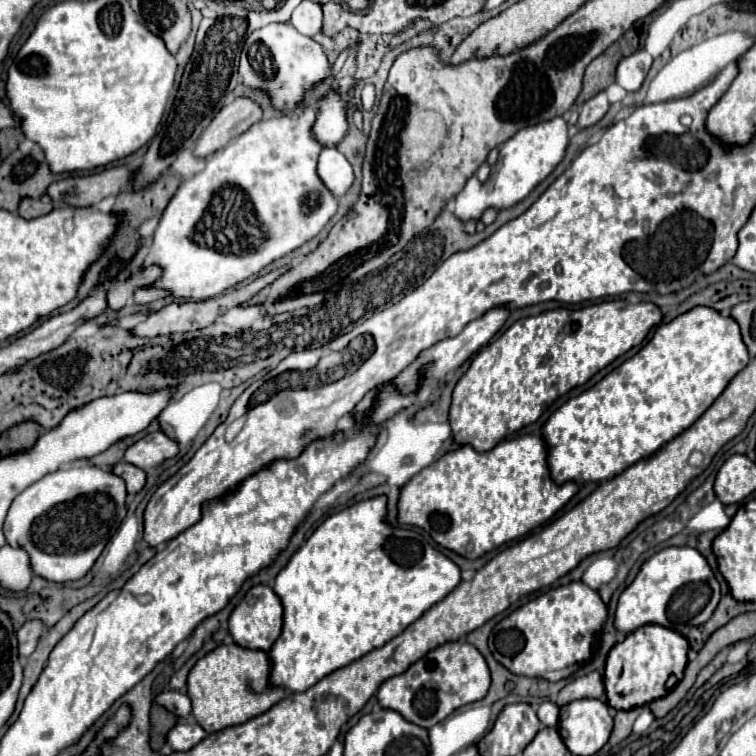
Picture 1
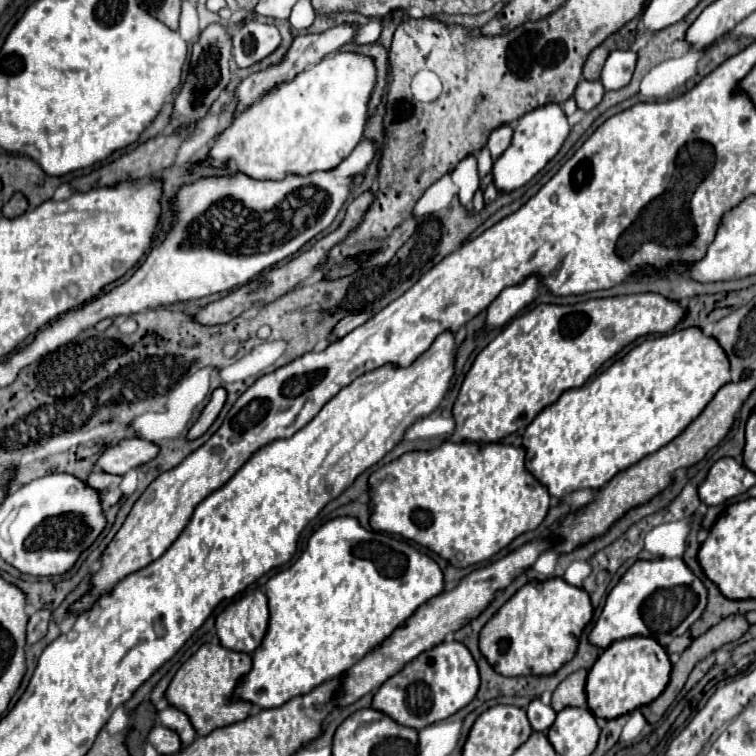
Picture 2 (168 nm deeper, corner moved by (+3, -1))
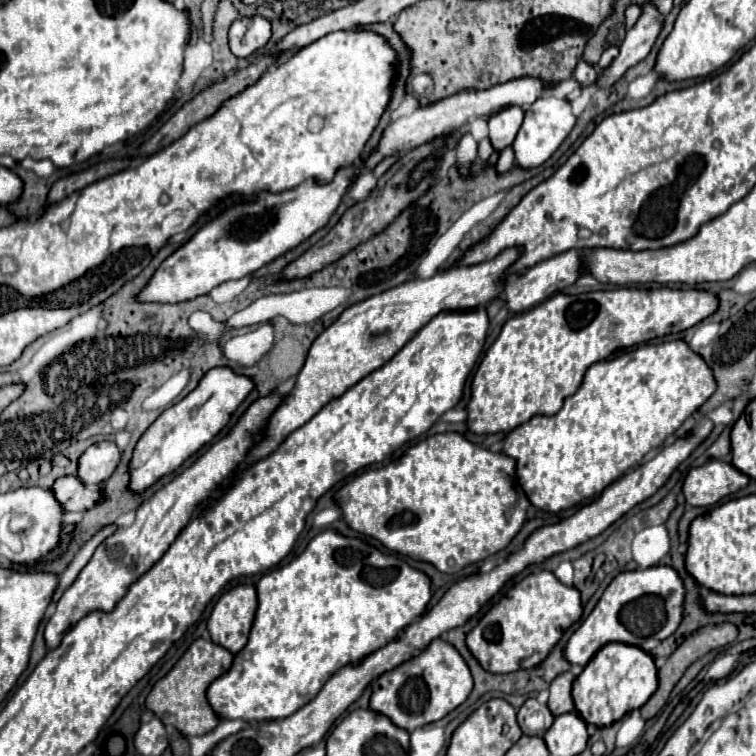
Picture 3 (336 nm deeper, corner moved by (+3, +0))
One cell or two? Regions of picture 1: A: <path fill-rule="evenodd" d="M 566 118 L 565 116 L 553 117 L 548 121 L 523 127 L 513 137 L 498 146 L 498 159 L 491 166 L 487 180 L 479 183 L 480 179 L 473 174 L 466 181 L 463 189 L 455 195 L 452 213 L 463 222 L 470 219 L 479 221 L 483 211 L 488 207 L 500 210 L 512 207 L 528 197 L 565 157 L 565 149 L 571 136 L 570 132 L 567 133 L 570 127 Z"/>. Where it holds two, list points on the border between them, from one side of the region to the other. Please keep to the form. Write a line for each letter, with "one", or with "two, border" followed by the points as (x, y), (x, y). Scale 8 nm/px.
A: one

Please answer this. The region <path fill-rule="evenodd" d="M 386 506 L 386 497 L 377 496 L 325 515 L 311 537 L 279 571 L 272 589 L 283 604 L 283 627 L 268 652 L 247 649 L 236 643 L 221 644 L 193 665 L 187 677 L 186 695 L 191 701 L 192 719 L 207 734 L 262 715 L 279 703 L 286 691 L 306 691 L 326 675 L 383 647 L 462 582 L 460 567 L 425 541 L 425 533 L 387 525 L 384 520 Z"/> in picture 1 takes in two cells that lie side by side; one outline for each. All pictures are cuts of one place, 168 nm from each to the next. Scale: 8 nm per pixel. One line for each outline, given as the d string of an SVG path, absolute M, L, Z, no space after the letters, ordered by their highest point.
M377 496L373 499L359 501L359 503L357 502L351 506L345 505L343 506L343 511L337 509L334 514L325 515L324 521L315 529L311 537L306 539L301 548L292 555L285 568L281 569L275 577L272 589L279 597L281 604L283 604L283 627L281 635L279 635L277 641L273 643L273 646L268 651L268 658L271 662L271 672L269 672L268 681L271 685L281 687L292 693L306 691L309 687L315 685L317 681L326 677L326 675L330 675L333 671L341 669L341 667L350 665L352 661L360 659L360 657L373 651L373 649L383 647L385 643L400 635L406 627L420 619L432 605L442 601L445 596L449 595L459 585L459 582L462 582L460 567L453 563L452 559L438 551L436 547L425 541L427 538L425 533L417 533L417 531L407 527L396 528L387 525L384 520L387 513L386 506L386 497Z
M236 643L215 647L193 665L187 677L186 695L192 705L192 719L210 734L262 715L286 695L285 689L269 683L269 672L268 652L247 649Z

